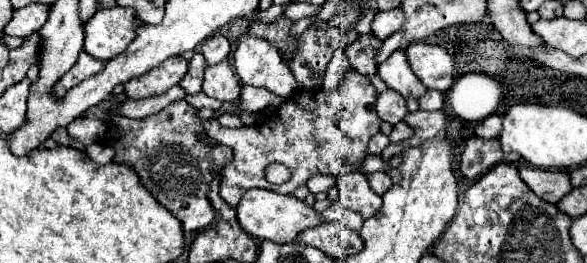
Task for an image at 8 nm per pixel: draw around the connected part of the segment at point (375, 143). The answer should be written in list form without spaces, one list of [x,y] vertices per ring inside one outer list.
[[[375,134],[371,140],[369,140],[369,154],[381,154],[385,150],[385,146],[389,144],[389,138],[385,134]]]

